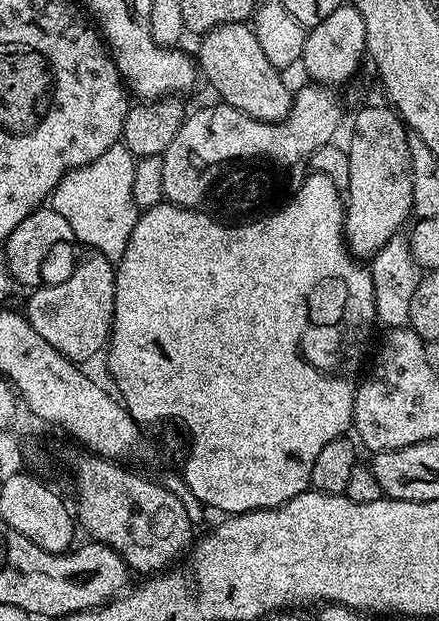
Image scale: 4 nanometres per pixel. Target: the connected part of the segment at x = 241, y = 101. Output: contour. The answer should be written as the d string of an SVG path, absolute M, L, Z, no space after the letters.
M223 22L204 34L201 41L201 61L199 57L199 73L209 80L209 85L218 93L220 100L226 105L235 107L247 115L260 121L284 121L293 107L293 93L285 86L282 70L277 69L267 59L263 47L259 47L256 33L246 22Z

